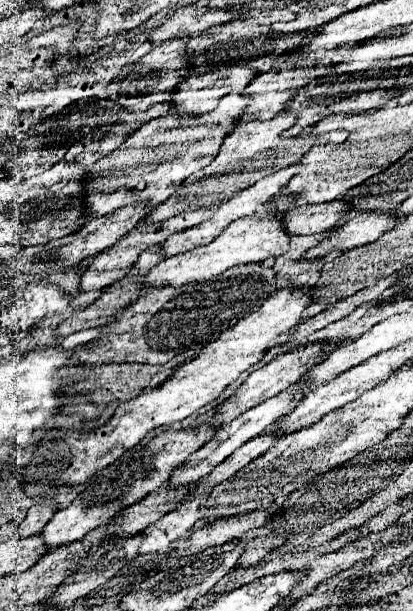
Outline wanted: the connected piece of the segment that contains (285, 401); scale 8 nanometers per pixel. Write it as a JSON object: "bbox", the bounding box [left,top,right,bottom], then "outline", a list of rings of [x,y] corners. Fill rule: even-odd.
{"bbox":[167,384,307,486],"outline":[[[297,384],[297,386],[293,386],[293,388],[289,388],[289,390],[273,396],[273,398],[269,398],[269,400],[265,400],[265,402],[261,402],[261,404],[255,406],[253,410],[247,410],[245,414],[237,416],[233,422],[221,426],[221,430],[215,432],[215,436],[211,438],[211,442],[207,442],[207,444],[201,446],[197,452],[193,452],[193,454],[183,462],[185,466],[181,466],[181,468],[177,468],[177,470],[173,472],[173,476],[169,478],[167,484],[169,484],[169,486],[181,486],[181,484],[195,484],[195,482],[199,482],[199,480],[201,480],[203,476],[207,476],[217,464],[221,464],[227,456],[231,456],[239,446],[243,446],[245,442],[249,442],[251,438],[263,434],[263,432],[265,432],[273,422],[277,422],[281,416],[293,412],[295,406],[305,398],[305,394],[307,394],[305,388],[301,388],[301,386]]]}

